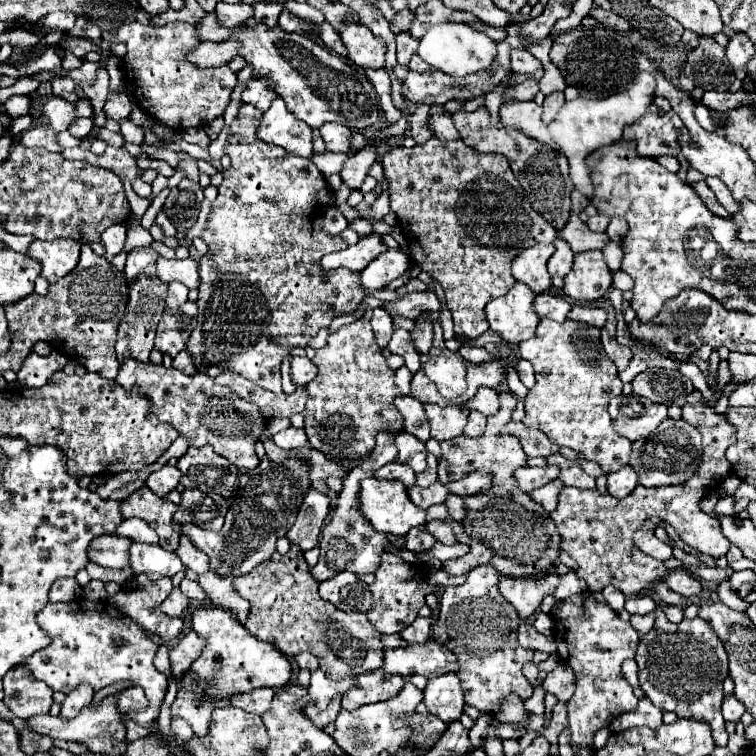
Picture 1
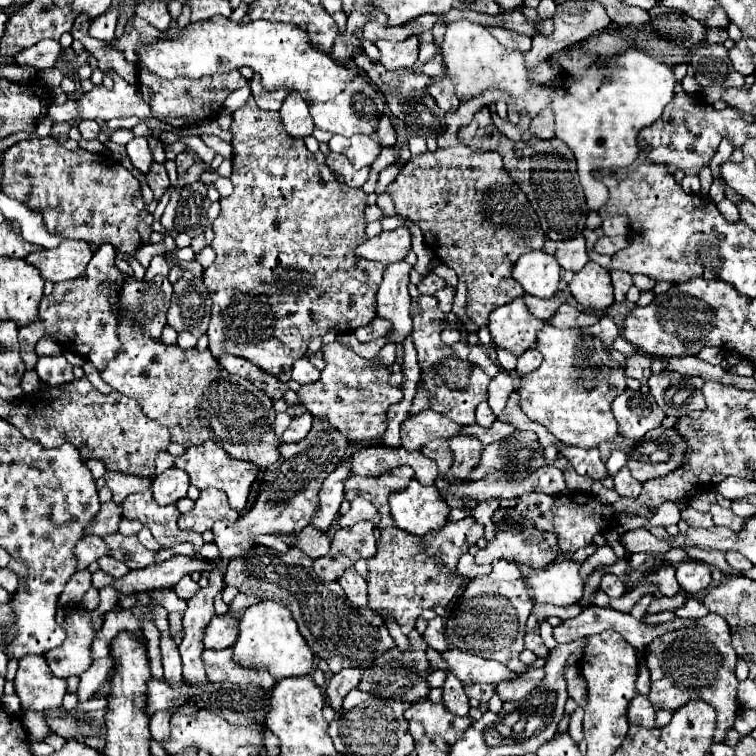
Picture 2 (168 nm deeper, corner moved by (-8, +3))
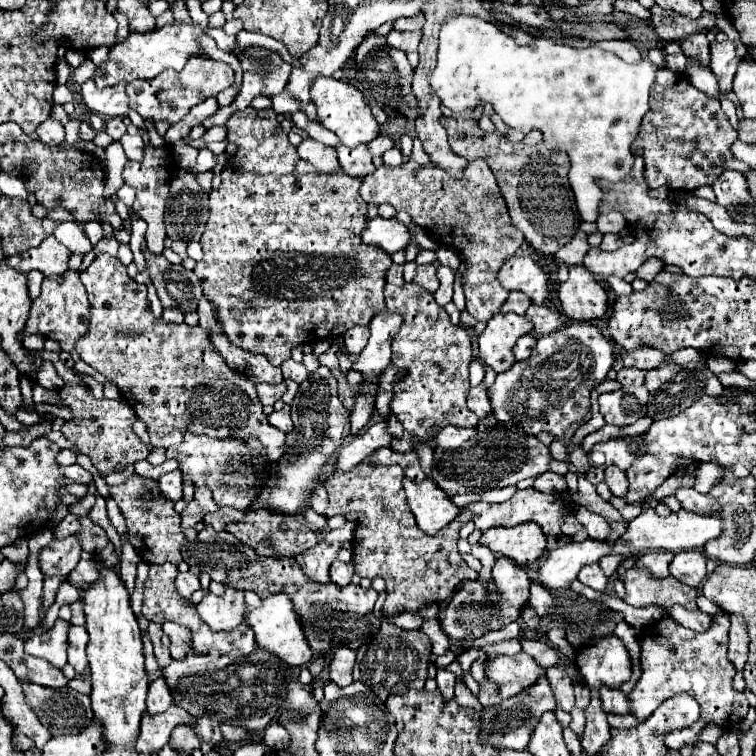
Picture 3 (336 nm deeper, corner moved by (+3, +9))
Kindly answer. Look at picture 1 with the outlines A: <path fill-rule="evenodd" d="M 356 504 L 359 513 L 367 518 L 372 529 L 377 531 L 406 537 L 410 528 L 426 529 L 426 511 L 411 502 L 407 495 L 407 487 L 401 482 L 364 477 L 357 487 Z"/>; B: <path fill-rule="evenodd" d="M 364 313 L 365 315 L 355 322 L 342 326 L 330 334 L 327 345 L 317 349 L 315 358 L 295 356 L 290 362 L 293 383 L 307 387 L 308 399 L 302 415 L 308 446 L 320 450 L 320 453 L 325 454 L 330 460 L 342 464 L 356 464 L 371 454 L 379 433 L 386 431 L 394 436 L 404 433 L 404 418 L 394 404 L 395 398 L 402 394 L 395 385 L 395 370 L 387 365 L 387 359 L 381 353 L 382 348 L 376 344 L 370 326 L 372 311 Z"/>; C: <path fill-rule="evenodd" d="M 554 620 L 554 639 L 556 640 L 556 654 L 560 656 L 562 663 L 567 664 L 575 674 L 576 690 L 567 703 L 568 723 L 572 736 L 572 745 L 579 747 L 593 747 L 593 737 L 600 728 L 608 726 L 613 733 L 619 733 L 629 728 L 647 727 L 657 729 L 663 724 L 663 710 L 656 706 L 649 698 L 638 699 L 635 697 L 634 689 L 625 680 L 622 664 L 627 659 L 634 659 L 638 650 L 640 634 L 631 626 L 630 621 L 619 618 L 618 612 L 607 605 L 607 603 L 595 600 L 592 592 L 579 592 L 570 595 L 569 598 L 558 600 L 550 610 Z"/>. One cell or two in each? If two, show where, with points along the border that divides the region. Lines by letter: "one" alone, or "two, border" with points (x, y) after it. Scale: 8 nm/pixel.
A: one
B: two, border (312, 359), (317, 368), (317, 373), (312, 380), (305, 384)
C: two, border (639, 699), (634, 709), (615, 715), (608, 721), (608, 725)

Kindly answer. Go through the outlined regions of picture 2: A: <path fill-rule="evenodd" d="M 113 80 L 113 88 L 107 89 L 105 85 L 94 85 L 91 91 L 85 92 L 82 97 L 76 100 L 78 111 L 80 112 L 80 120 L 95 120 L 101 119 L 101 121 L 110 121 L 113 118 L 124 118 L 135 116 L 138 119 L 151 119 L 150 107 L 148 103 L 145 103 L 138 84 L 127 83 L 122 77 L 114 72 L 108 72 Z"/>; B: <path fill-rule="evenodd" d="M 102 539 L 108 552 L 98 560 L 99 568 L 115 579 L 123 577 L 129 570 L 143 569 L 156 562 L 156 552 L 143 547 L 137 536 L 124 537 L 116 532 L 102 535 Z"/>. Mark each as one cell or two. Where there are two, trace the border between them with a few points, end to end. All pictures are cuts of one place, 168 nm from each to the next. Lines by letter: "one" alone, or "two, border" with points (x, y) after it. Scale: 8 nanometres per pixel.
A: one
B: two, border (107, 556), (121, 561), (129, 569)

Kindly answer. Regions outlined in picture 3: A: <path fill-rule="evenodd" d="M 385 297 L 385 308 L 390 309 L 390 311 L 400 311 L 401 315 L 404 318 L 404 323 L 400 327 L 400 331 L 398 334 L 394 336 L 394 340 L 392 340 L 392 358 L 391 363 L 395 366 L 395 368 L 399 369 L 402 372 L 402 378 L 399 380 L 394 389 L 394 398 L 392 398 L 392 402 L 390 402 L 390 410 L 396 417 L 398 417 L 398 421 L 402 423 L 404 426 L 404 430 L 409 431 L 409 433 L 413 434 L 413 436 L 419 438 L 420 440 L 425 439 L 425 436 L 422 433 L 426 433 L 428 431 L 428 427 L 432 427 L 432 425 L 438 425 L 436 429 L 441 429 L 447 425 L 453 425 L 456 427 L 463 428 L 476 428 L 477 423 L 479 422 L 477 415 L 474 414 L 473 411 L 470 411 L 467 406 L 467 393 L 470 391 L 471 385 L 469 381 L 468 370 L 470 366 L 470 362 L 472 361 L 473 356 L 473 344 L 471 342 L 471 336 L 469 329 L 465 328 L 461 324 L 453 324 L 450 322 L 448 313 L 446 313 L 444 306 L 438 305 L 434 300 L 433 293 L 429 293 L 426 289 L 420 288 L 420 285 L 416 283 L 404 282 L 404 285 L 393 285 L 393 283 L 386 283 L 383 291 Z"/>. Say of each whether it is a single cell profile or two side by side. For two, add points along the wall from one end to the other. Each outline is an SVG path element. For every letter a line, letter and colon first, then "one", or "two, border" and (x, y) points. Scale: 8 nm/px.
A: one

